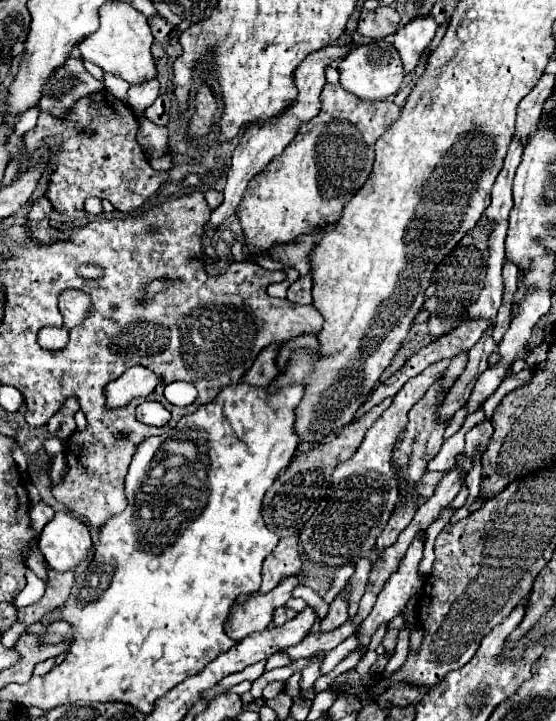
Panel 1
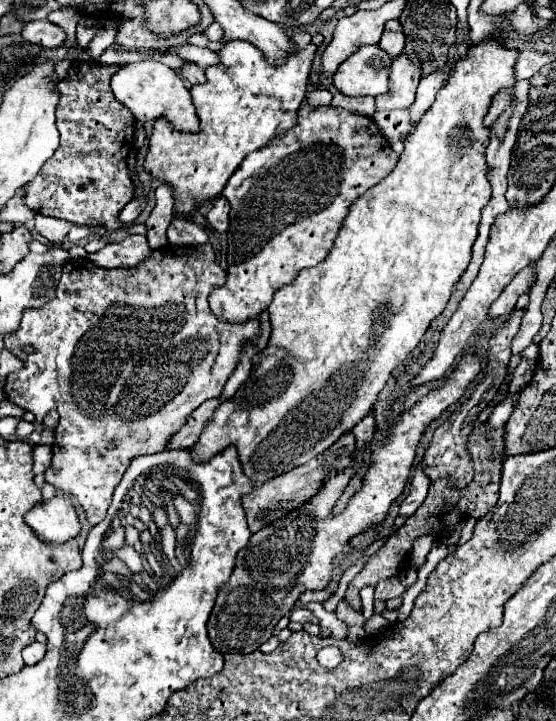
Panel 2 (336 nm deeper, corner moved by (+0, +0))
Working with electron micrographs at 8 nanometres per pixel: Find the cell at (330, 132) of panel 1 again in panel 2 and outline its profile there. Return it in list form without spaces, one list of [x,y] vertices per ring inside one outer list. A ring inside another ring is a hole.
[[[304,104],[298,112],[296,128],[274,138],[266,148],[248,154],[222,192],[232,206],[228,228],[228,278],[224,286],[208,296],[212,312],[224,322],[240,324],[262,314],[270,306],[274,292],[290,284],[300,270],[316,266],[328,256],[352,202],[388,176],[398,158],[400,156],[390,148],[374,120],[332,106],[312,112],[310,106]]]

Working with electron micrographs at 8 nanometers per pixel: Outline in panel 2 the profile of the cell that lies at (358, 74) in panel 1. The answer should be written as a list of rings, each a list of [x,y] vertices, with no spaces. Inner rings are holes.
[[[360,46],[332,78],[338,92],[346,96],[378,96],[388,92],[392,58],[378,46]]]

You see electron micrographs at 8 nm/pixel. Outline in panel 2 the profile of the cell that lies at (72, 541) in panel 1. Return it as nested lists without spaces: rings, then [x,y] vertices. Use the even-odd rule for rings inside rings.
[[[58,494],[50,500],[42,500],[40,504],[36,504],[24,516],[24,522],[44,542],[62,544],[80,532],[80,522],[74,502],[64,494]]]

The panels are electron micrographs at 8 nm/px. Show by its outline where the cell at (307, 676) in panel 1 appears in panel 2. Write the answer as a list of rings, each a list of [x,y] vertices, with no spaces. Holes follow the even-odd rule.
[[[396,576],[392,578],[386,578],[386,580],[380,580],[376,590],[374,590],[374,612],[382,612],[386,608],[386,600],[388,598],[396,598],[396,596],[402,596],[404,594],[404,586],[400,584],[400,580]]]

